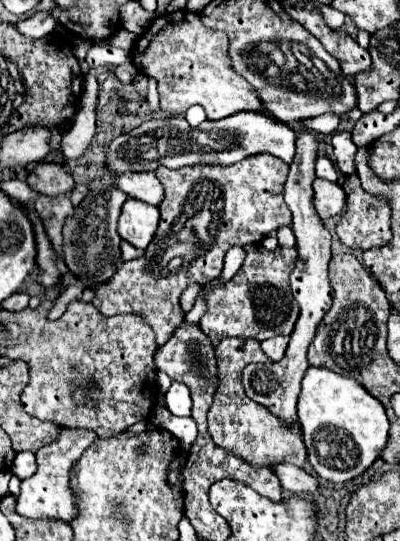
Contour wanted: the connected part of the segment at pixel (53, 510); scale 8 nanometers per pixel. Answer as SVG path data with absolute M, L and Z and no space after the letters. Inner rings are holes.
M62 429L58 441L42 447L36 453L38 461L38 471L22 481L22 491L16 499L16 509L18 515L30 517L30 519L56 519L56 521L66 521L70 523L76 513L76 501L70 489L70 467L80 459L82 451L96 439L94 431L86 429Z

